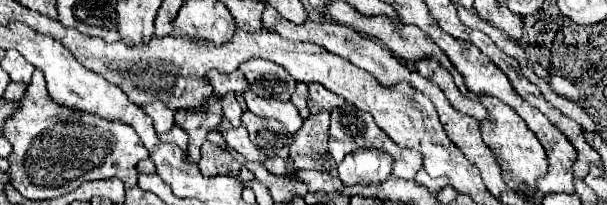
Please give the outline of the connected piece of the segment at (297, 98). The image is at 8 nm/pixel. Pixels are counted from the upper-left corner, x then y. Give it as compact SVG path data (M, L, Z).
M296 84L296 92L290 96L290 102L298 108L298 112L300 112L302 118L308 118L308 114L310 114L310 110L306 106L306 98L308 98L306 92L308 92L306 84Z

